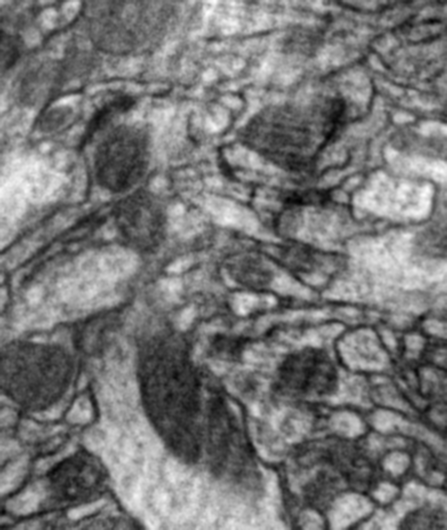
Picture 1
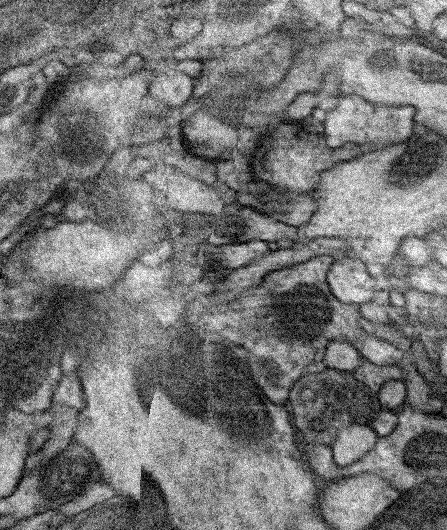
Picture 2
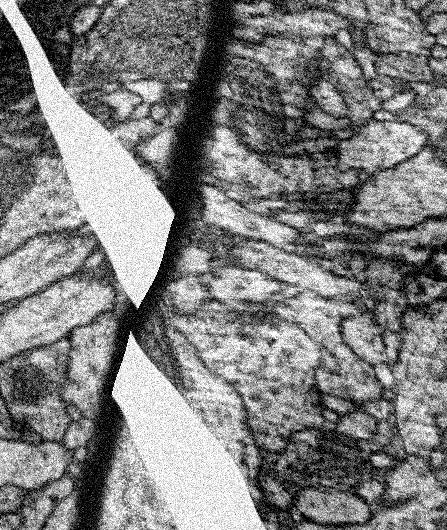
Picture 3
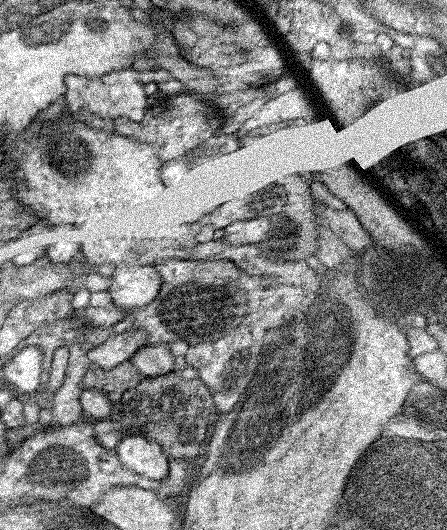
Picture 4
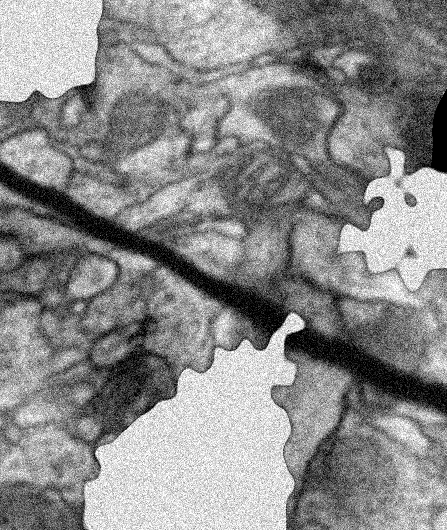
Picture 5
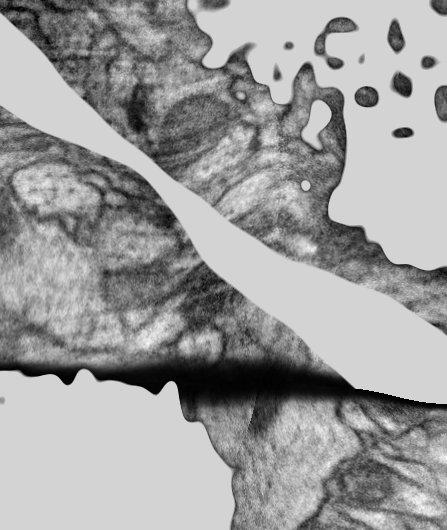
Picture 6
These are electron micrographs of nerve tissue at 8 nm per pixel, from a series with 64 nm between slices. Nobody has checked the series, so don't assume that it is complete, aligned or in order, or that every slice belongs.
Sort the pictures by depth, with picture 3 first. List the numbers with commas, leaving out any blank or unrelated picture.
3, 5, 6, 1, 2, 4

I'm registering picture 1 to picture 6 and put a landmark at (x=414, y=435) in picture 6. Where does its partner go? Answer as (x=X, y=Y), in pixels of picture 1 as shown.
(x=30, y=425)

